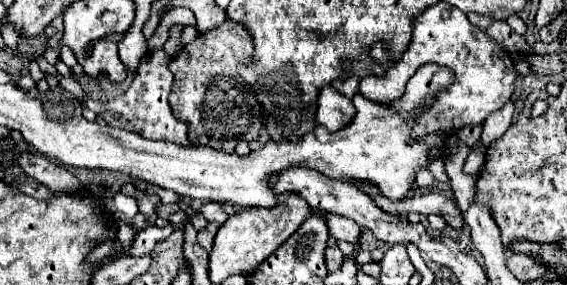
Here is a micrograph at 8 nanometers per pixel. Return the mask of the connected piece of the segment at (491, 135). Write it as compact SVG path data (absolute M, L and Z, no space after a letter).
M508 101L502 109L494 111L486 121L484 121L484 131L482 131L482 137L480 137L480 143L474 147L474 151L478 153L484 153L488 149L488 145L492 141L496 141L512 123L512 115L514 115L514 105L512 101Z

